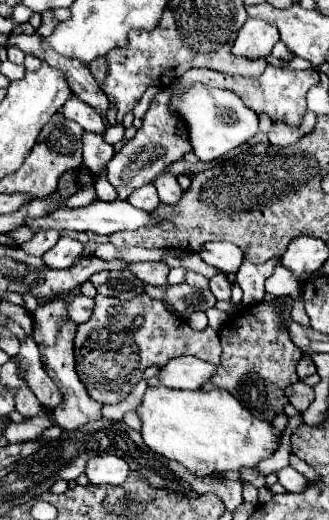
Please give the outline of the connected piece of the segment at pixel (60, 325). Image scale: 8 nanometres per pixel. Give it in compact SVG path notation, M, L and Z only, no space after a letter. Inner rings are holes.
M67 297L51 299L33 311L33 339L41 351L47 375L55 381L57 389L63 395L63 401L53 411L53 417L61 429L79 429L85 423L101 419L101 405L89 397L89 393L85 391L83 383L75 373L75 359L73 359L75 329L77 325L67 317Z

